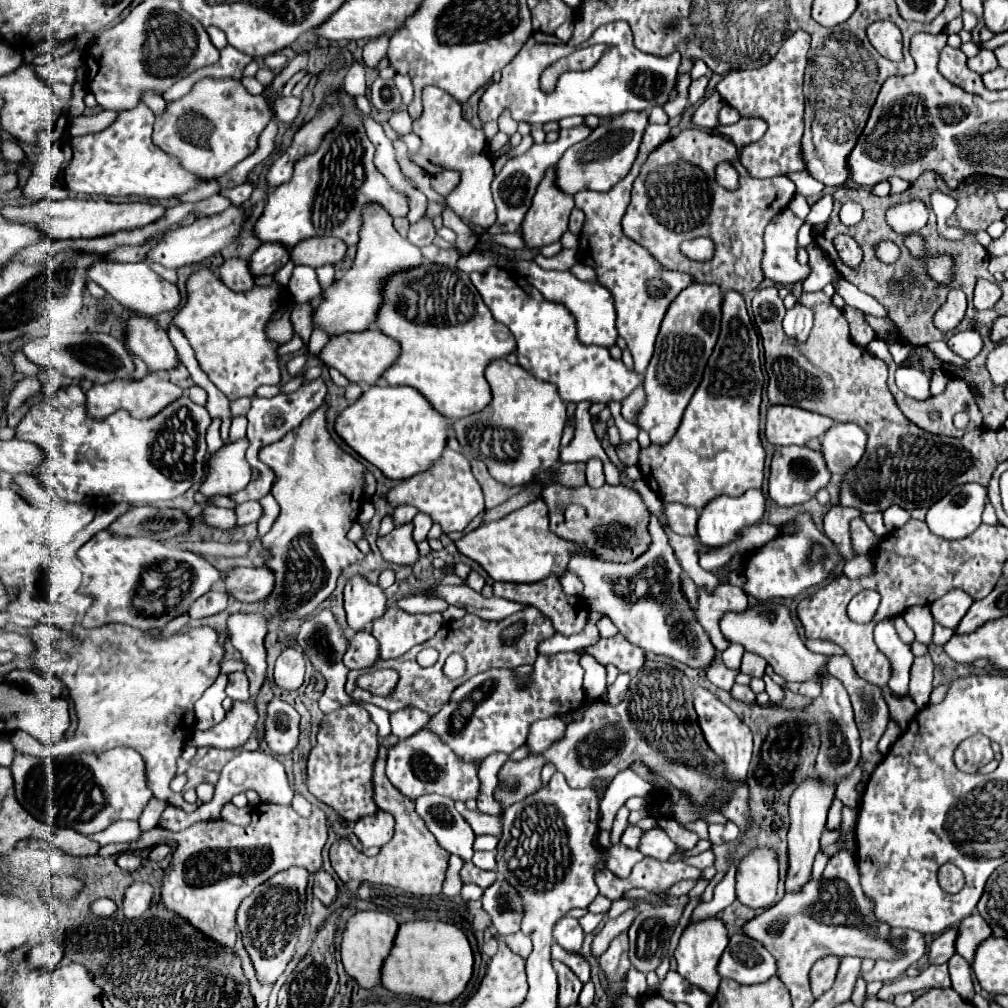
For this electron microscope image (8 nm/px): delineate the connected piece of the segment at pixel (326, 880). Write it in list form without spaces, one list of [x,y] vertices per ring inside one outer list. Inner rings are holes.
[[[320,871],[320,873],[314,875],[314,895],[316,895],[326,907],[330,907],[330,905],[336,901],[338,885],[336,885],[336,881],[334,881],[326,871]]]

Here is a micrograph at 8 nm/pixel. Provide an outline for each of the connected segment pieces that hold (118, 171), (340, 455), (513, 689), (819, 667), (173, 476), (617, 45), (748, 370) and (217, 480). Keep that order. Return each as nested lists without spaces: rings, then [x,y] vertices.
[[[140,103],[128,113],[120,113],[118,119],[100,133],[86,133],[74,137],[70,143],[72,159],[64,169],[64,185],[76,193],[106,195],[106,197],[148,197],[168,199],[184,193],[200,179],[184,171],[176,157],[166,155],[152,143],[154,113]]]
[[[322,403],[300,427],[258,453],[260,461],[274,471],[272,495],[280,503],[280,515],[262,537],[262,545],[272,553],[268,569],[276,575],[266,611],[276,621],[312,615],[334,591],[340,571],[364,559],[360,549],[346,539],[346,533],[362,509],[364,475],[368,469],[332,439],[326,429],[326,409],[328,405]]]
[[[556,653],[538,655],[532,665],[532,677],[524,687],[516,686],[511,669],[492,668],[474,675],[462,683],[450,697],[450,701],[430,717],[424,729],[436,733],[462,761],[478,763],[492,753],[512,753],[526,743],[530,725],[534,721],[568,715],[582,707],[586,695],[582,689],[584,669],[580,667],[580,653]]]
[[[748,597],[748,607],[744,611],[728,611],[720,619],[722,635],[732,641],[740,643],[746,651],[756,653],[768,661],[774,673],[782,675],[786,681],[804,681],[804,679],[818,679],[820,673],[826,671],[826,655],[816,655],[806,649],[802,643],[794,621],[790,619],[790,609],[786,605],[776,605],[768,601],[756,601]]]
[[[68,385],[68,387],[62,387],[52,399],[44,399],[42,403],[38,405],[32,405],[30,411],[24,415],[24,419],[18,423],[16,427],[16,439],[22,439],[22,441],[28,441],[28,443],[36,443],[42,453],[44,453],[44,461],[40,463],[40,467],[36,469],[36,479],[40,481],[40,485],[48,491],[54,491],[62,501],[70,501],[70,503],[76,503],[76,495],[82,497],[82,501],[90,503],[90,505],[98,505],[98,503],[120,503],[120,501],[126,501],[126,503],[142,503],[142,505],[148,505],[148,503],[156,503],[156,501],[168,501],[168,499],[174,499],[178,495],[184,495],[192,485],[198,485],[204,477],[204,457],[208,453],[206,449],[206,429],[208,425],[212,423],[212,417],[208,415],[206,407],[202,405],[196,405],[188,395],[182,395],[178,397],[176,401],[172,401],[170,405],[166,405],[160,413],[156,413],[154,417],[150,419],[136,419],[132,417],[128,411],[120,409],[120,411],[114,411],[112,415],[104,417],[104,419],[96,419],[96,417],[90,417],[88,411],[86,411],[86,395],[84,391],[78,387],[78,385]]]
[[[612,21],[608,25],[602,25],[594,31],[592,39],[588,39],[584,45],[596,45],[605,44],[612,45],[612,49],[588,71],[568,71],[564,73],[560,79],[558,79],[558,85],[556,85],[556,91],[546,95],[540,91],[540,75],[542,71],[562,59],[562,57],[568,57],[570,53],[574,53],[576,49],[568,43],[562,43],[556,35],[548,35],[548,33],[532,33],[530,39],[526,41],[526,45],[516,53],[516,57],[502,69],[502,79],[500,83],[492,83],[486,93],[482,95],[480,99],[480,109],[478,109],[478,115],[480,119],[486,123],[486,121],[496,121],[504,109],[510,109],[512,113],[512,119],[514,121],[528,121],[530,125],[544,125],[548,121],[560,121],[564,117],[570,117],[570,115],[580,115],[580,117],[586,117],[586,115],[598,115],[598,117],[614,117],[614,115],[620,115],[620,113],[626,113],[626,111],[646,111],[646,109],[652,109],[652,107],[662,107],[664,103],[668,103],[674,95],[676,95],[676,75],[678,75],[678,67],[680,67],[680,53],[672,53],[668,57],[656,57],[656,55],[648,55],[648,53],[642,53],[638,51],[633,44],[633,36],[630,29],[630,25],[626,21]]]
[[[736,291],[726,292],[722,309],[722,331],[716,349],[706,365],[704,379],[688,403],[680,429],[668,445],[650,445],[640,451],[640,471],[648,485],[662,501],[682,503],[702,511],[712,499],[720,495],[740,497],[752,487],[762,487],[766,451],[760,441],[760,401],[764,389],[764,375],[760,363],[758,335],[750,323],[744,296]]]
[[[242,437],[216,451],[212,455],[208,475],[198,491],[206,497],[212,497],[212,495],[230,495],[244,489],[252,475],[250,465],[244,457],[246,449],[248,439]]]

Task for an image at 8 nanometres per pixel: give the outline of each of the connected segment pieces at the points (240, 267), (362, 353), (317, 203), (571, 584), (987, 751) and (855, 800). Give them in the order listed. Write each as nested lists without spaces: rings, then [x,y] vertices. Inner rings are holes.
[[[228,259],[224,267],[220,267],[222,281],[236,291],[248,291],[254,285],[254,275],[250,271],[250,263],[244,259]]]
[[[378,329],[334,335],[320,353],[320,361],[336,367],[350,383],[366,383],[366,385],[374,385],[388,369],[388,365],[392,365],[398,357],[400,357],[400,345]]]
[[[356,107],[340,117],[340,123],[330,129],[320,147],[294,163],[294,175],[290,181],[278,185],[264,207],[264,215],[258,219],[254,233],[262,241],[284,241],[292,247],[302,239],[316,235],[332,235],[356,245],[362,227],[362,207],[368,203],[382,205],[390,217],[406,217],[408,197],[390,187],[386,177],[374,165],[374,145],[366,137],[362,125],[362,113]],[[338,167],[338,173],[336,173]],[[330,225],[330,231],[328,231]]]
[[[574,573],[560,577],[560,583],[562,583],[562,587],[564,587],[564,591],[566,591],[567,595],[580,595],[580,593],[582,593],[582,589],[584,589],[582,581],[580,581],[580,579],[578,579]]]
[[[970,737],[958,745],[954,753],[954,763],[964,773],[976,773],[980,767],[992,761],[992,757],[994,753],[992,753],[988,737]]]
[[[856,769],[852,773],[852,777],[844,779],[840,783],[840,787],[836,787],[836,797],[842,799],[842,803],[846,803],[854,811],[854,815],[858,815],[858,803],[860,803],[860,793],[856,791],[860,777],[862,777],[862,773],[860,773],[860,769]]]

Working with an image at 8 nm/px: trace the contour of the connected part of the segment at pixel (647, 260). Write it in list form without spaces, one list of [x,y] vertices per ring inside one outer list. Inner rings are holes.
[[[648,125],[642,137],[638,159],[634,161],[630,173],[616,183],[610,191],[598,193],[598,191],[578,191],[574,195],[576,207],[586,213],[586,221],[580,233],[580,247],[578,247],[578,261],[584,265],[594,267],[598,281],[612,291],[614,303],[616,303],[616,329],[618,335],[626,341],[628,349],[634,357],[634,370],[643,374],[650,363],[656,335],[660,331],[660,323],[670,307],[670,303],[690,283],[694,283],[694,277],[689,274],[672,271],[662,267],[648,249],[640,247],[636,241],[626,237],[622,233],[622,217],[626,213],[626,207],[630,203],[630,191],[632,183],[640,173],[640,167],[648,159],[648,155],[662,145],[670,137],[668,125]]]

